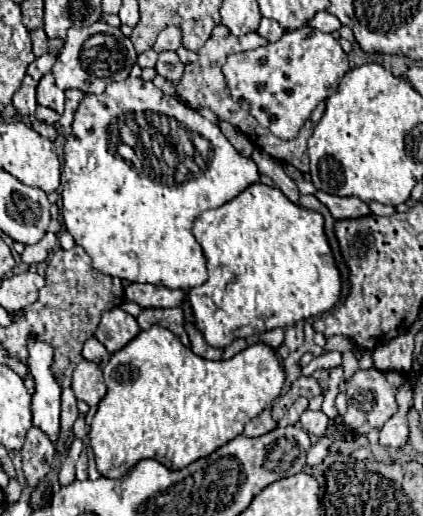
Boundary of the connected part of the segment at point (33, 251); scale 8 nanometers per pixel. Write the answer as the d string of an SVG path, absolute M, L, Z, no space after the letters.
M47 233L39 243L25 247L25 251L21 253L21 261L27 265L43 263L47 259L47 255L55 249L55 245L57 245L57 237L53 233Z

